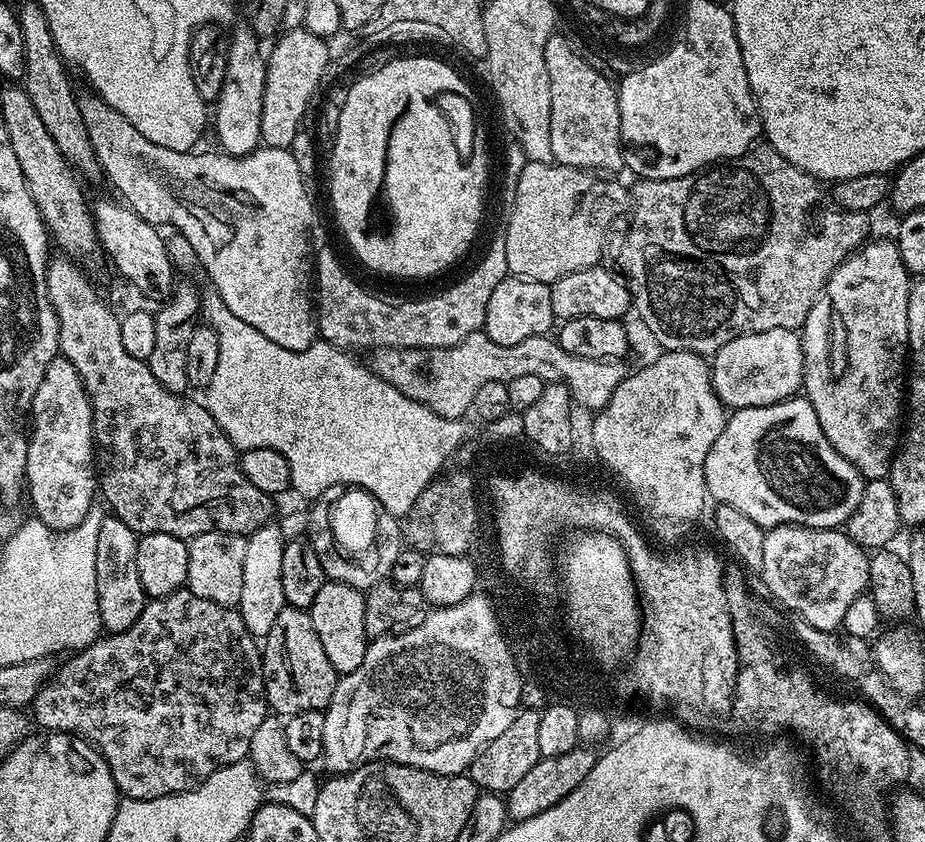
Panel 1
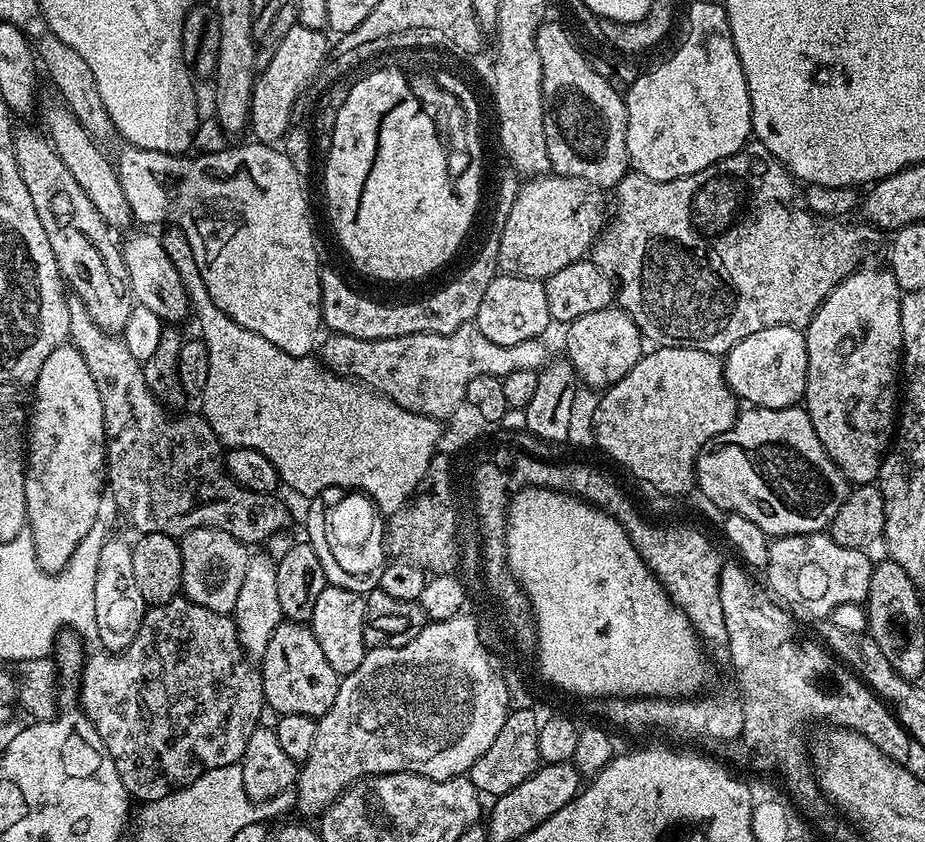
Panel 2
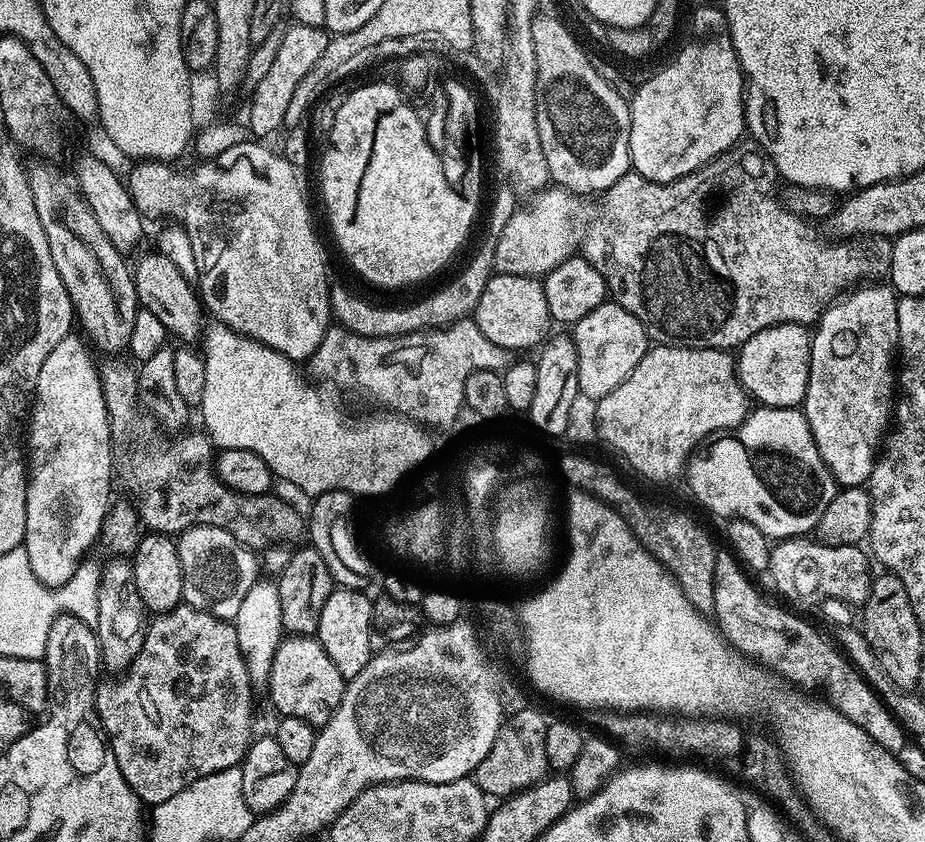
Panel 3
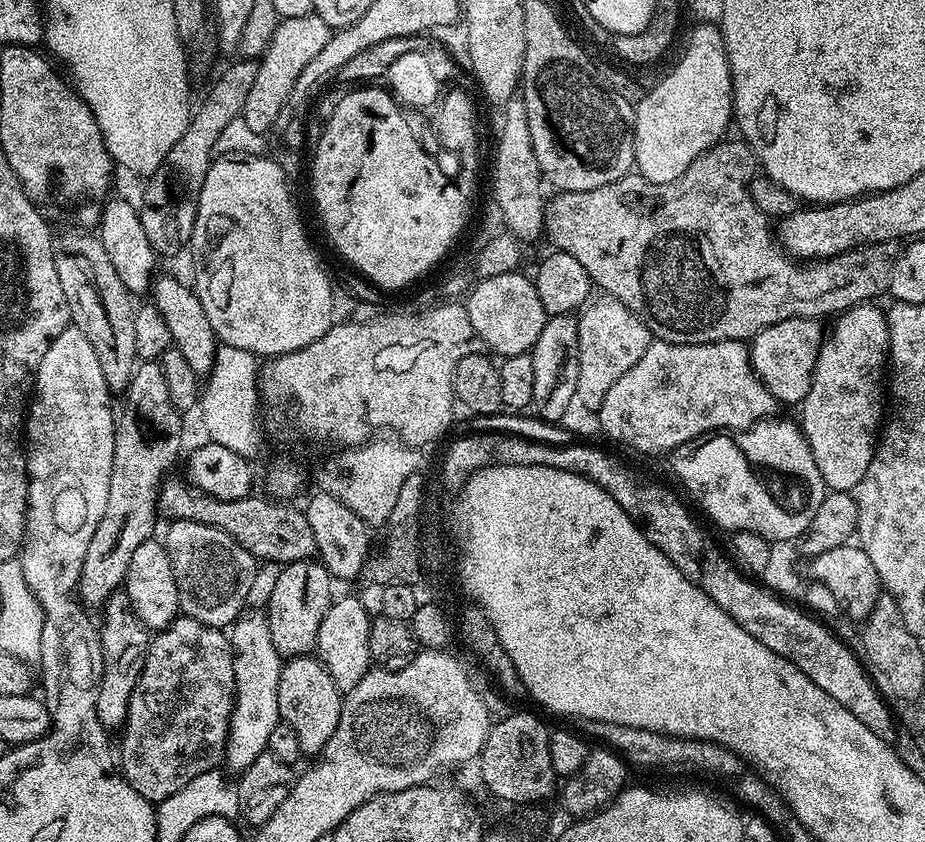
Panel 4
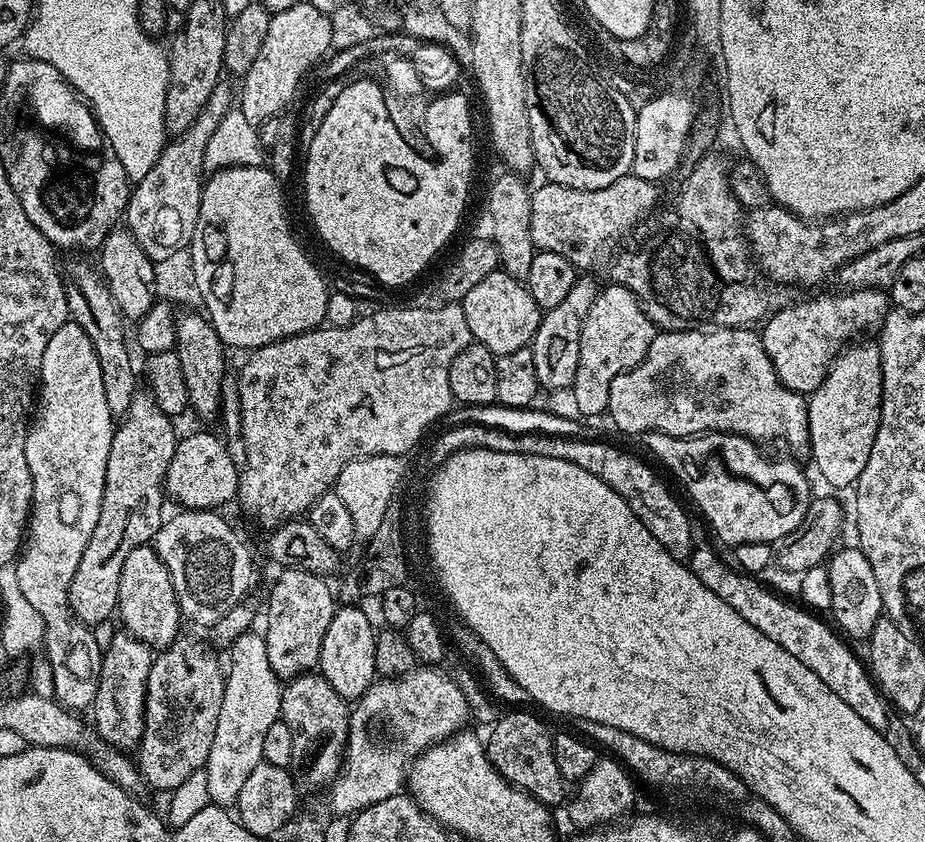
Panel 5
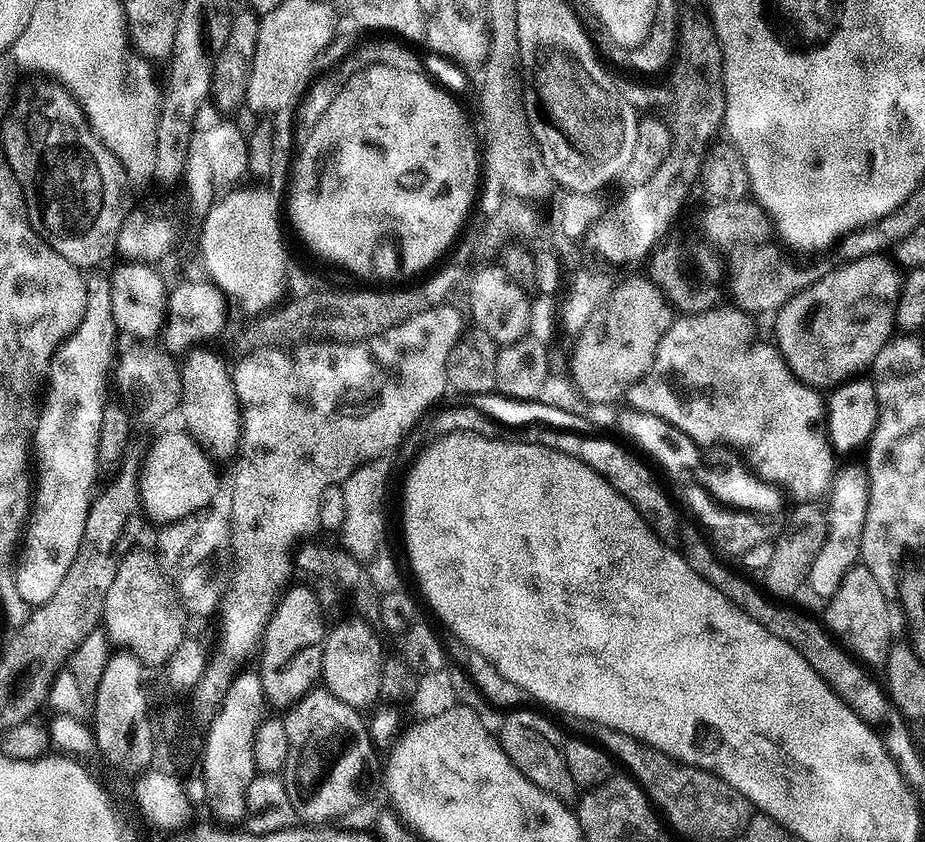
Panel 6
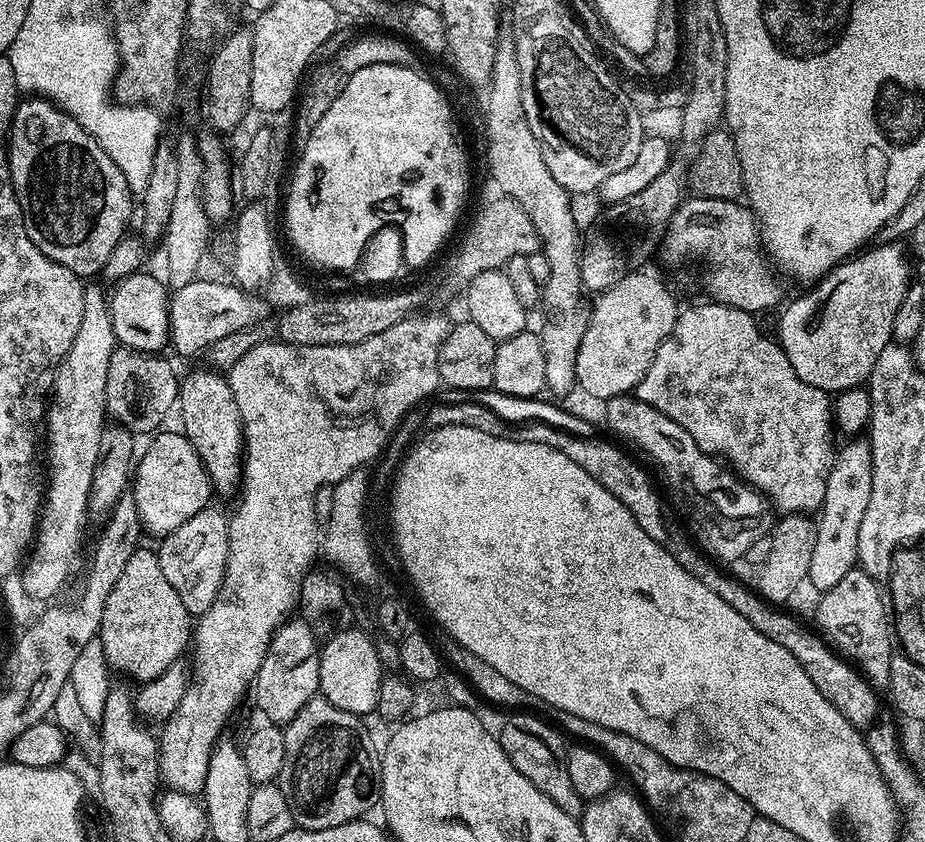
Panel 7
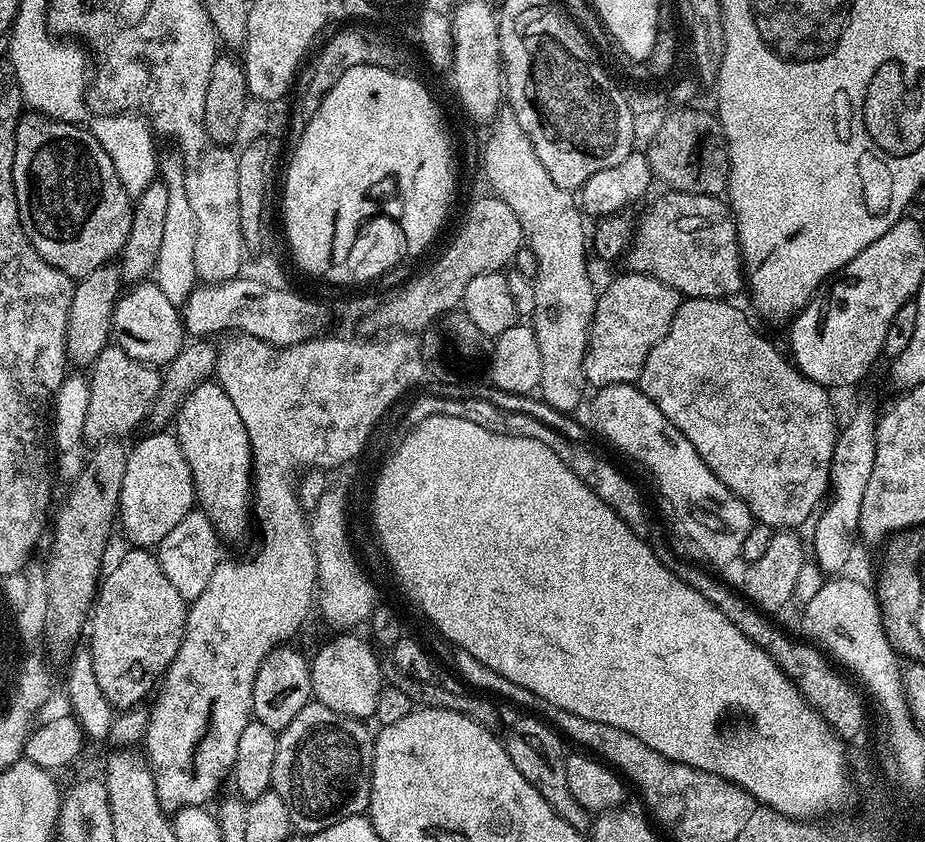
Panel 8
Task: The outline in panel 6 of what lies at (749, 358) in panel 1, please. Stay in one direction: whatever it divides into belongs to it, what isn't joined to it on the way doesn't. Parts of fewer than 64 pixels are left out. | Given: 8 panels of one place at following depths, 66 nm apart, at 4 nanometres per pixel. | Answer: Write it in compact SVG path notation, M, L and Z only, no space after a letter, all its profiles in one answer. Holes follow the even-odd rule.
M877 254L841 263L841 268L836 268L833 272L826 273L825 276L824 273L817 275L816 281L812 283L809 288L802 290L797 296L790 298L783 306L776 309L774 313L774 319L776 319L775 346L777 350L779 350L780 357L783 358L788 369L790 369L793 375L798 377L802 383L808 385L809 388L831 390L835 388L837 384L844 383L844 381L849 379L853 374L859 373L856 372L859 368L864 368L864 370L871 369L878 350L882 350L882 346L886 346L886 342L892 339L894 329L896 328L896 303L898 302L902 276L895 263L889 262L889 264L887 264L884 259L885 257L883 255Z

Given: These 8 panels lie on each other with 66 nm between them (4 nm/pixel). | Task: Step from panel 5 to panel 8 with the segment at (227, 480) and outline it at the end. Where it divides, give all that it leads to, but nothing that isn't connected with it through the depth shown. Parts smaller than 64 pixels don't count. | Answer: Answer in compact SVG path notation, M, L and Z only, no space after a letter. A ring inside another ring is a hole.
M171 431L156 432L153 436L138 441L136 445L131 445L126 458L126 472L122 474L118 509L118 524L119 527L124 527L124 536L129 540L129 545L145 550L160 545L162 538L166 538L166 534L170 534L170 530L174 530L174 526L178 526L178 522L182 522L182 518L193 511L196 503L194 478L190 474L180 443Z

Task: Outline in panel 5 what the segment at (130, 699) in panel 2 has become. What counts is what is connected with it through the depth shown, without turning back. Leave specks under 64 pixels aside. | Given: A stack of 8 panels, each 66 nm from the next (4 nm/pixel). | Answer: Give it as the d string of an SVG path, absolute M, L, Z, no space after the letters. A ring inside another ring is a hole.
M177 638L169 648L155 653L152 669L148 675L144 699L144 729L134 752L134 763L140 769L140 779L145 785L160 792L175 792L190 774L201 771L214 742L214 729L218 727L218 714L222 710L225 669L219 655L203 639L184 640Z

